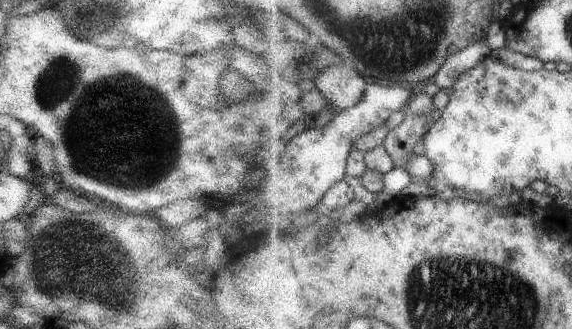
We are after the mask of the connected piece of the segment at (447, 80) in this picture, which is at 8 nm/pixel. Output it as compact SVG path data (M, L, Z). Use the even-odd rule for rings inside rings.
M486 40L474 43L459 54L452 55L433 81L440 88L452 89L464 73L482 64L492 53L494 52L488 47Z

